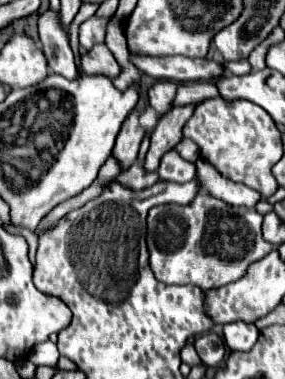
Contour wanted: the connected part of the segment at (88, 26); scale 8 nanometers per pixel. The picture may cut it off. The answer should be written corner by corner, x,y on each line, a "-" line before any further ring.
89,18
79,26
79,46
85,50
91,50
95,44
101,44
105,40
105,26
107,18

